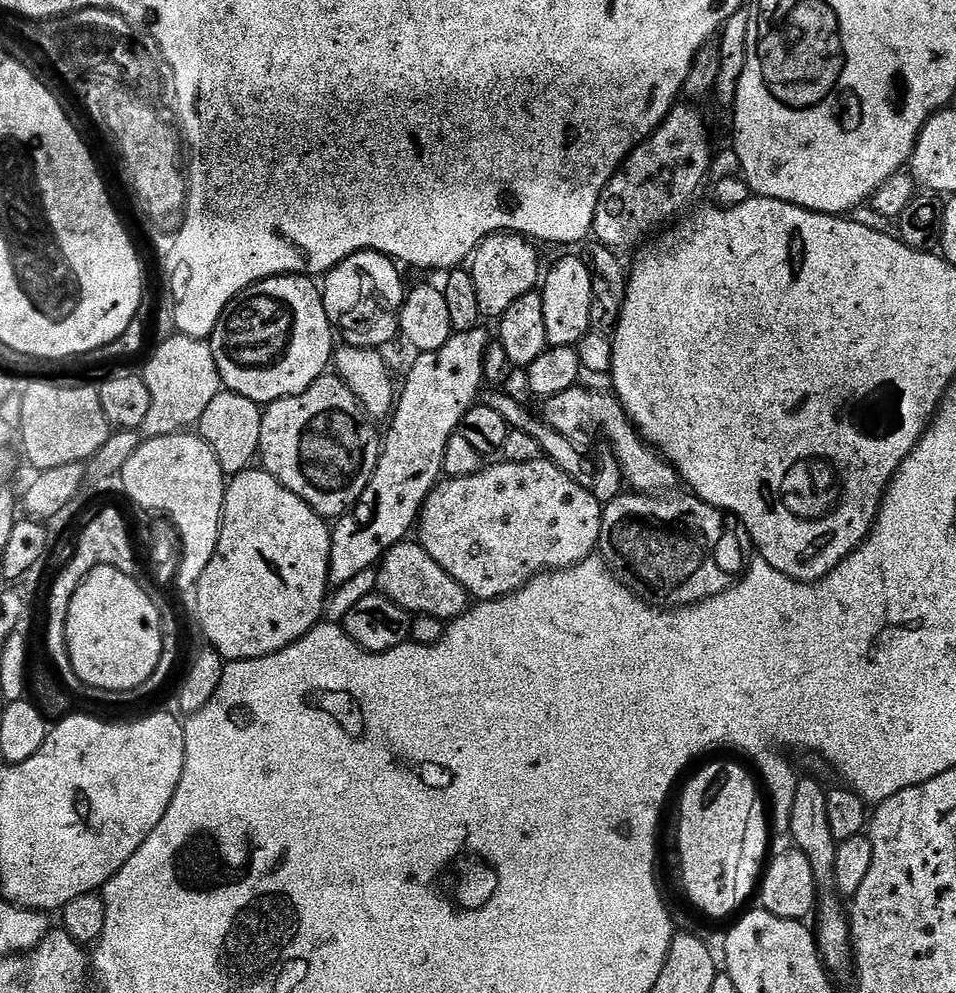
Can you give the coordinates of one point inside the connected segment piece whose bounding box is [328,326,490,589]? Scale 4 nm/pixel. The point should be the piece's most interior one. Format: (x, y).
(442, 386)

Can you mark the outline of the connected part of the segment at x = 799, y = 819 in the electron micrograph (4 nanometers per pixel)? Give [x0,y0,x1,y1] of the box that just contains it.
[788,774,854,974]

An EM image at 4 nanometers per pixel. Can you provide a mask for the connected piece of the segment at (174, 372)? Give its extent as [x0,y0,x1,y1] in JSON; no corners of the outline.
[140,333,221,439]

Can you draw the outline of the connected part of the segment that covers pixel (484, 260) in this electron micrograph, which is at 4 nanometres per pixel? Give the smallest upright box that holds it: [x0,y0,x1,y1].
[470,232,542,318]

